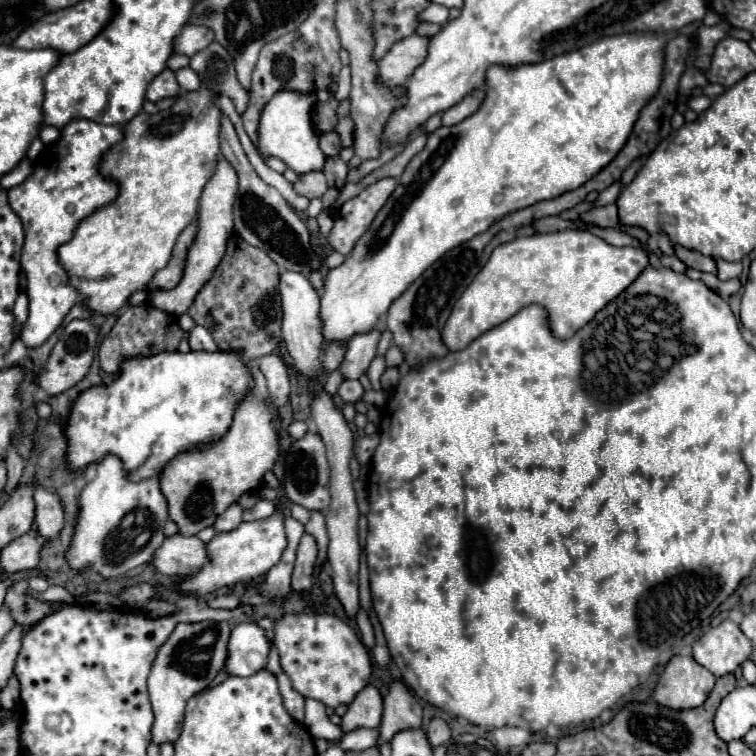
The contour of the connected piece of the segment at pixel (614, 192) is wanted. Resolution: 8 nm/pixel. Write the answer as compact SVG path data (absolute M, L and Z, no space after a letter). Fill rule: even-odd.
M620 183L610 185L608 189L604 189L594 202L594 206L605 206L614 203L620 194Z

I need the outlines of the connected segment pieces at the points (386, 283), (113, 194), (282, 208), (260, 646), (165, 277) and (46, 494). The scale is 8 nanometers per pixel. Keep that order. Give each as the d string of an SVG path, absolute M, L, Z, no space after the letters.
M622 33L622 35L602 37L602 39L598 39L590 45L584 45L576 51L568 51L568 53L556 55L556 57L540 61L540 63L522 63L518 67L492 65L486 73L488 89L486 89L486 99L484 99L482 107L474 115L466 117L462 123L452 125L452 127L438 127L434 133L428 135L426 147L420 153L416 153L412 157L412 161L406 165L406 169L400 177L400 185L390 195L386 205L380 209L372 227L356 243L352 255L346 259L346 263L342 263L342 267L328 271L328 275L324 279L326 291L322 295L322 307L320 307L320 315L324 321L324 339L326 341L348 341L350 335L356 335L358 331L370 331L370 327L376 327L378 321L384 317L390 303L394 299L398 299L398 295L402 295L402 291L406 291L406 287L414 279L418 279L418 275L422 275L422 271L426 271L426 267L430 267L434 261L438 261L446 251L458 247L458 243L470 241L478 233L484 233L496 219L502 219L510 211L518 211L518 209L524 209L538 201L554 199L554 197L562 195L564 191L578 189L582 183L586 183L586 179L592 179L602 167L606 167L606 163L610 163L610 159L614 159L614 155L618 155L618 151L624 147L644 105L650 99L654 99L654 95L658 93L658 87L662 83L662 51L666 47L666 39L668 39L668 33Z
M74 119L62 129L62 137L56 143L56 149L52 145L52 149L36 163L34 173L22 185L12 187L8 191L8 203L10 203L12 211L20 217L22 227L24 227L24 247L22 247L20 263L28 277L26 293L30 299L30 315L22 327L22 343L28 347L42 345L60 327L62 319L74 307L74 303L78 299L78 291L70 285L68 273L64 271L64 267L58 261L58 247L72 239L72 235L82 219L86 219L100 207L110 205L118 197L118 183L100 175L98 165L102 161L102 155L108 153L122 139L124 139L122 125L104 125L104 123L96 123L90 119Z
M222 123L222 135L220 135L220 145L222 145L222 155L224 159L236 169L238 173L238 197L234 203L234 229L236 233L246 239L246 243L266 251L280 269L284 271L296 271L302 275L310 275L312 271L320 271L322 269L322 257L318 257L310 245L310 231L306 227L306 223L300 219L300 215L284 201L284 197L270 185L266 185L258 173L254 171L254 167L250 165L250 161L244 155L244 149L238 141L238 135L234 131L234 125Z
M238 623L232 629L230 635L230 653L226 661L226 671L230 675L248 677L256 671L264 669L268 653L270 653L270 639L266 637L266 631L256 623Z
M196 221L190 223L182 235L178 237L176 241L176 247L174 247L174 253L172 253L172 259L170 263L160 269L154 279L150 281L148 285L148 291L154 291L154 289L172 289L180 283L182 279L182 271L184 271L184 261L186 261L186 253L188 253L188 247L192 245L194 241L194 235L196 235Z
M38 487L34 491L34 501L36 501L36 533L40 539L52 541L58 537L58 533L64 527L64 505L58 493L52 493L44 487Z

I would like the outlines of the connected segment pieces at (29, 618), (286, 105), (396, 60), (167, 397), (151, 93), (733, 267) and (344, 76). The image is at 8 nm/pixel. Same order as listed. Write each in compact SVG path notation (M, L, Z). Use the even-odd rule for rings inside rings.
M18 581L6 593L6 605L12 611L14 621L24 625L24 631L28 631L28 627L38 623L42 619L42 613L48 615L50 611L54 611L54 609L58 609L62 605L62 603L42 603L42 601L38 601L34 597L28 597L26 589L28 589L28 583Z
M278 91L262 111L258 129L258 151L266 157L280 157L296 173L320 171L324 167L324 153L318 147L318 137L310 127L310 109L316 103L316 93Z
M410 35L392 45L386 57L380 61L380 81L388 87L404 85L416 67L420 67L428 55L428 37Z
M230 351L216 353L162 353L152 357L128 359L122 365L118 379L108 387L90 387L78 403L74 403L74 415L70 415L70 451L68 461L82 469L90 463L100 461L104 455L114 453L124 461L128 477L138 481L154 473L160 473L178 451L186 447L198 447L202 443L212 443L218 435L224 435L232 423L234 407L238 399L250 389L252 375L242 363L242 355Z
M164 69L158 77L154 77L146 91L146 99L150 99L150 101L160 101L160 99L168 99L168 97L178 97L178 95L180 95L180 85L176 81L174 71L170 71L170 69Z
M722 259L716 260L716 266L716 275L722 281L739 277L743 270L741 262L728 262Z
M342 67L338 75L338 91L334 93L334 97L342 101L348 95L350 95L350 67Z

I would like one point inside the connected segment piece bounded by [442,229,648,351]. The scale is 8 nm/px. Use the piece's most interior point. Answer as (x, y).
(573, 273)

